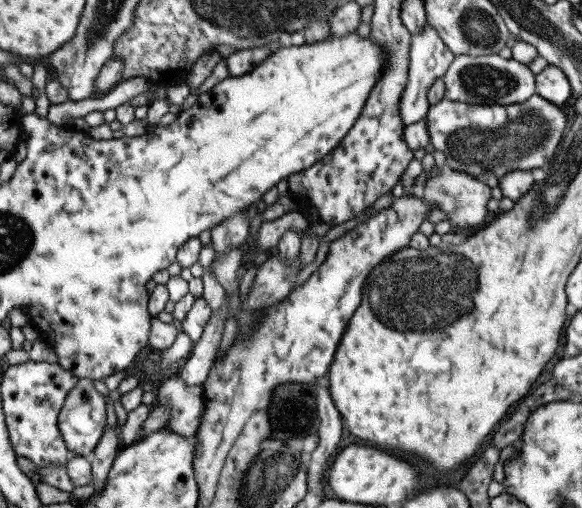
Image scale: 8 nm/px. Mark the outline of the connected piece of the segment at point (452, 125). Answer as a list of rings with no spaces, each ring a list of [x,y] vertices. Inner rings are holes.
[[[534,93],[525,102],[495,106],[470,105],[443,97],[438,103],[428,106],[424,120],[429,142],[436,151],[442,151],[446,167],[487,183],[485,179],[487,173],[500,179],[511,171],[530,170],[532,167],[544,168],[544,163],[553,157],[566,130],[564,116],[564,110],[559,106]]]

